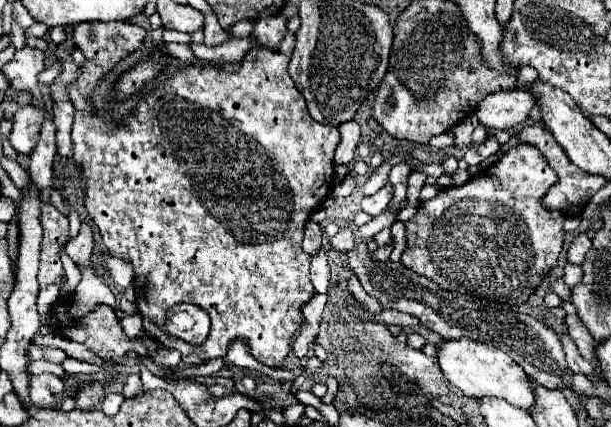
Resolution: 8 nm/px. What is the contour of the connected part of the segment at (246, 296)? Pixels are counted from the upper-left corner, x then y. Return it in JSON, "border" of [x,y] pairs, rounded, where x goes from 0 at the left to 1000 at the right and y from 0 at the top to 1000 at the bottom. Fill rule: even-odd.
{"border":[[[147,49],[144,59],[124,59],[121,68],[121,96],[124,110],[141,129],[141,143],[134,152],[134,166],[128,176],[128,190],[118,194],[111,204],[111,218],[118,227],[118,241],[124,251],[124,274],[121,274],[121,297],[118,297],[118,330],[121,330],[121,372],[134,386],[137,396],[137,419],[141,419],[141,443],[137,443],[137,480],[144,504],[151,508],[151,518],[160,527],[170,574],[180,588],[183,602],[196,602],[206,607],[219,621],[219,639],[223,639],[223,658],[219,658],[219,681],[223,681],[223,714],[226,714],[226,733],[236,747],[236,775],[252,789],[262,808],[275,813],[275,817],[291,817],[298,827],[298,845],[308,855],[331,855],[334,845],[344,841],[357,841],[357,836],[370,836],[373,808],[390,794],[399,789],[412,817],[412,831],[439,855],[439,859],[455,859],[462,855],[462,845],[471,836],[475,827],[475,803],[484,785],[484,775],[494,761],[494,719],[514,696],[514,672],[507,663],[507,602],[494,588],[494,555],[498,555],[498,527],[507,508],[507,499],[530,480],[530,471],[537,466],[543,438],[547,438],[547,349],[556,335],[556,311],[550,297],[537,297],[537,293],[520,293],[504,255],[501,255],[501,237],[494,227],[494,218],[484,208],[481,190],[471,180],[471,143],[478,133],[478,115],[481,115],[481,77],[471,73],[468,87],[452,105],[452,110],[416,110],[406,119],[406,129],[399,133],[399,148],[393,157],[393,166],[370,166],[363,152],[321,152],[321,148],[308,148],[298,152],[288,185],[275,190],[275,218],[285,208],[285,218],[291,218],[291,204],[298,204],[298,213],[308,213],[308,222],[298,222],[308,237],[265,237],[265,218],[249,218],[249,237],[229,237],[229,251],[200,288],[200,293],[187,293],[177,274],[160,274],[154,251],[147,246],[147,227],[154,218],[154,208],[164,199],[164,190],[170,185],[170,176],[177,176],[193,143],[200,143],[203,133],[209,133],[213,124],[226,119],[236,101],[239,73],[229,59],[219,59],[213,49],[190,49],[190,54],[160,54],[160,49]],[[291,710],[318,710],[324,719],[331,719],[344,747],[347,747],[347,770],[344,785],[334,803],[334,817],[324,817],[291,789],[282,789],[275,780],[268,780],[268,752],[272,752],[272,733],[278,719],[291,714]]]}

